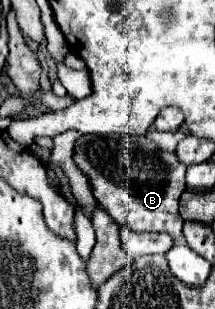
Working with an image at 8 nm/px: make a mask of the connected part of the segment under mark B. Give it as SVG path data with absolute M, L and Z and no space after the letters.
M82 135L74 143L74 163L90 179L96 201L110 213L118 225L128 225L134 231L158 231L170 237L182 235L184 219L178 213L178 199L186 189L186 165L182 165L176 153L158 149L148 137L132 135Z

